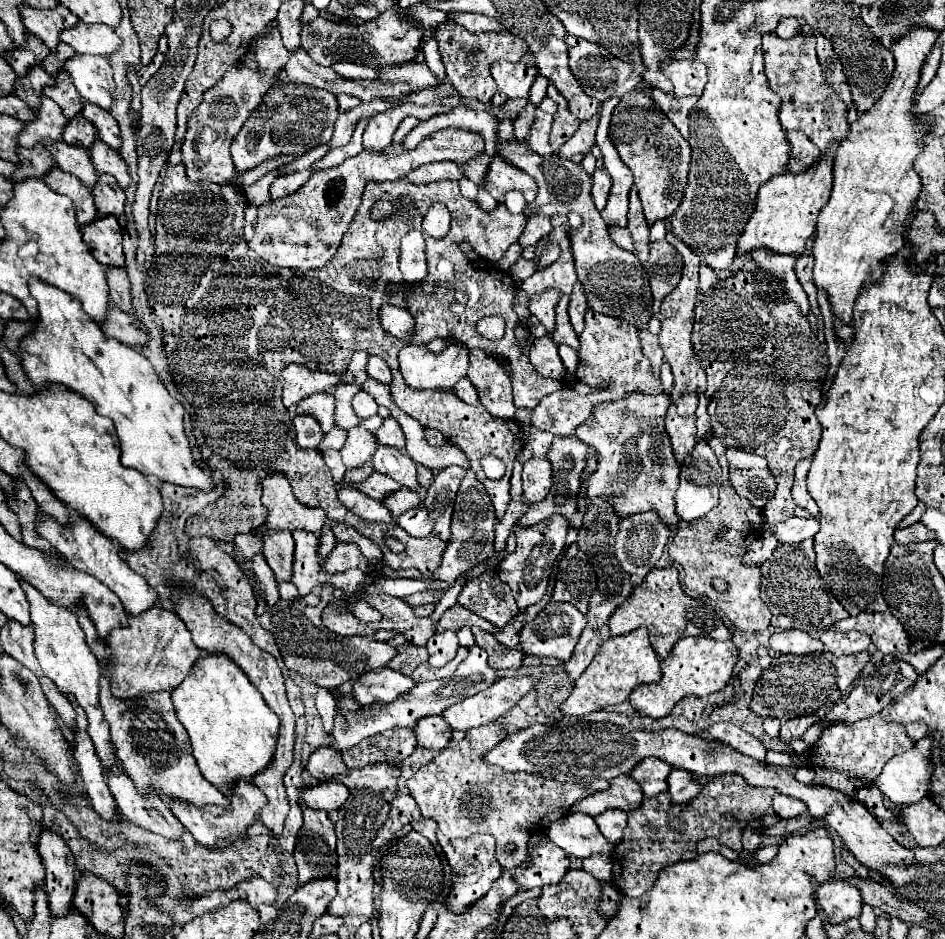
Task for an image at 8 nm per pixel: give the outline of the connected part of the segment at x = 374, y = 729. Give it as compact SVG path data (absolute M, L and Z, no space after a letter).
M472 646L468 658L458 666L458 670L454 672L452 678L444 678L444 680L434 680L434 682L420 682L418 688L414 688L414 696L410 696L410 700L396 700L394 704L370 704L370 708L362 706L362 710L358 712L348 712L342 714L340 710L336 712L336 720L334 720L334 740L336 744L332 748L340 750L342 748L352 748L354 744L358 744L360 740L380 734L384 730L390 728L398 728L398 726L406 726L406 728L414 728L416 722L424 716L440 716L444 710L448 710L452 704L470 698L478 692L484 692L486 688L490 688L494 682L498 680L498 672L488 664L488 656L480 646Z

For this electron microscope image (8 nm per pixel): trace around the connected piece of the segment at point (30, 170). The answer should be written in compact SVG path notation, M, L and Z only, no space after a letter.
M38 144L38 148L18 148L20 164L14 172L14 182L20 182L24 178L36 178L42 180L48 172L48 168L56 168L56 160L50 152L46 152L44 144Z

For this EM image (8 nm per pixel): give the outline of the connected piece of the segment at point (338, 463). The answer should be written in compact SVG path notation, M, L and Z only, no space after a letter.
M322 452L322 456L324 456L324 462L326 462L326 466L330 468L330 472L332 472L332 478L334 478L334 482L340 482L342 478L344 478L344 472L346 472L346 466L342 464L342 460L338 458L338 452Z

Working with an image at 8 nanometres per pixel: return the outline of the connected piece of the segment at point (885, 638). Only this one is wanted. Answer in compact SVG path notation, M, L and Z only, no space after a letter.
M862 612L838 622L834 628L866 632L874 646L886 654L902 654L910 650L910 636L890 612Z

